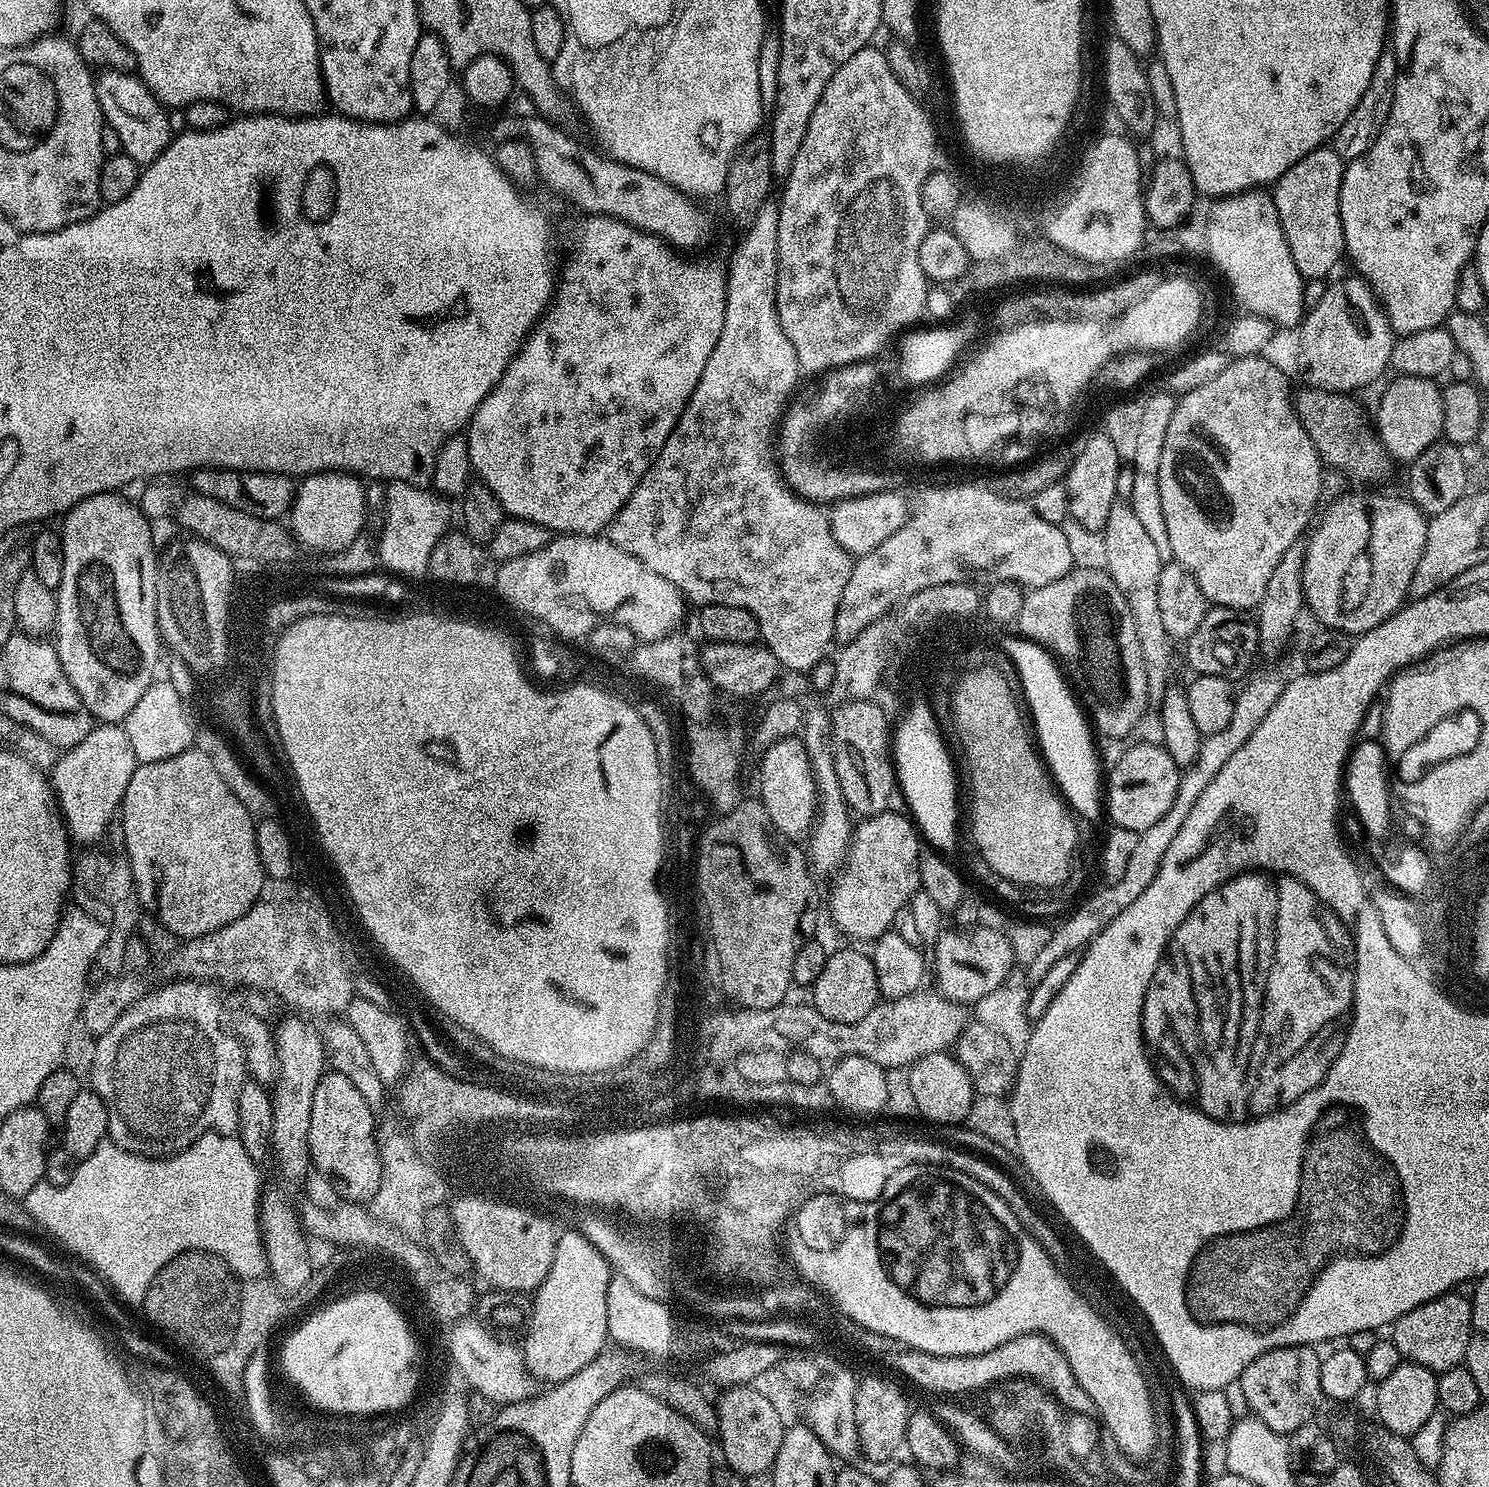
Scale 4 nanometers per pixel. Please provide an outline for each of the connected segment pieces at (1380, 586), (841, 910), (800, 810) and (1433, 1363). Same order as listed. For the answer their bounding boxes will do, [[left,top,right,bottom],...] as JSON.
[[1302,492,1429,634],[828,812,922,942],[758,735,816,837],[1390,1290,1472,1374]]

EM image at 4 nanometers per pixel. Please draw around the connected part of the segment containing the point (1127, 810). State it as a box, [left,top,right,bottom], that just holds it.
[1106,743,1181,833]

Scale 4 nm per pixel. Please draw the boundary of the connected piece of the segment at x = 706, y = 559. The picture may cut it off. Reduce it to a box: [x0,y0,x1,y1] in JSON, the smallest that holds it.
[606,198,854,673]

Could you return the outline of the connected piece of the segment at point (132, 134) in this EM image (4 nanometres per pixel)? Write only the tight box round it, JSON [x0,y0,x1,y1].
[95,70,174,166]

